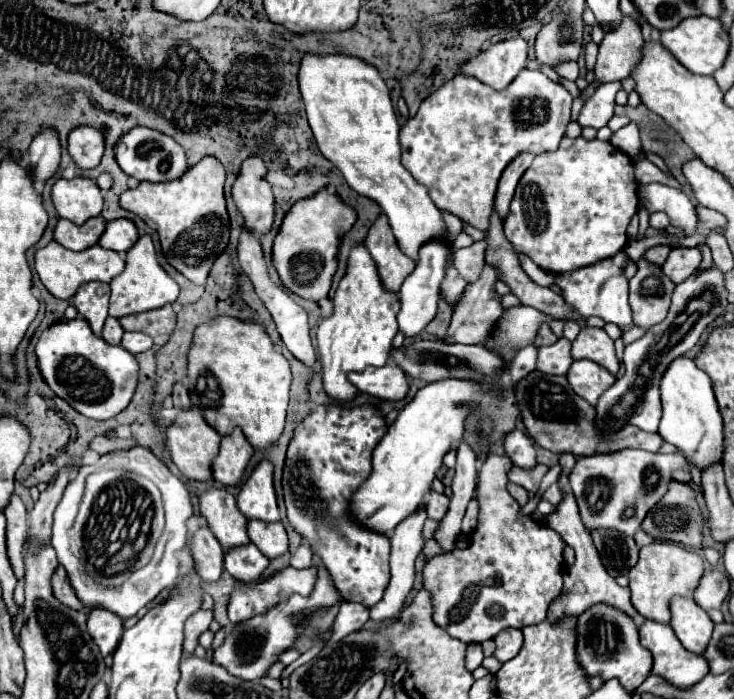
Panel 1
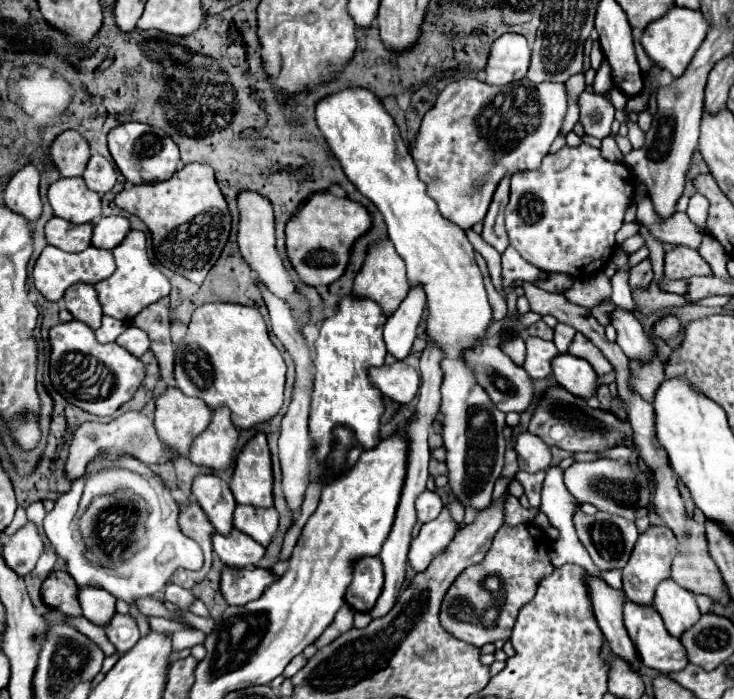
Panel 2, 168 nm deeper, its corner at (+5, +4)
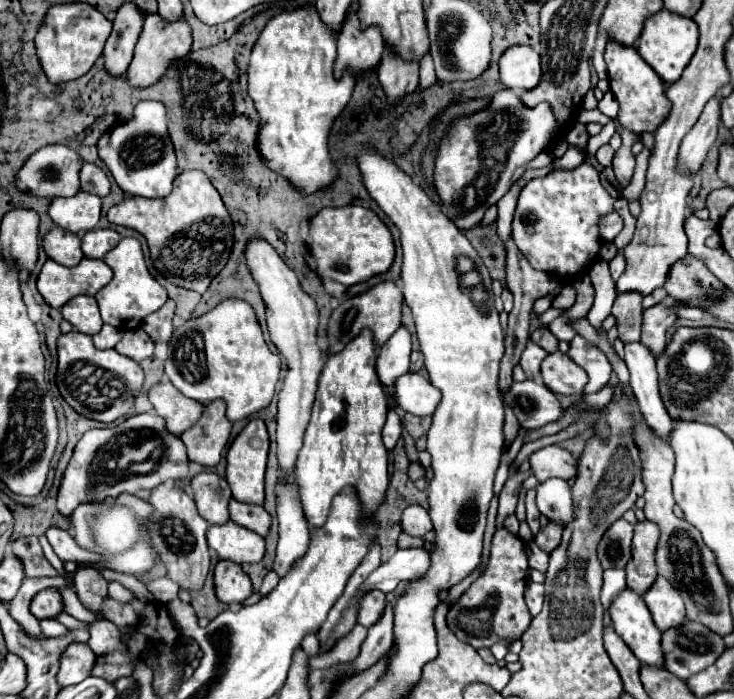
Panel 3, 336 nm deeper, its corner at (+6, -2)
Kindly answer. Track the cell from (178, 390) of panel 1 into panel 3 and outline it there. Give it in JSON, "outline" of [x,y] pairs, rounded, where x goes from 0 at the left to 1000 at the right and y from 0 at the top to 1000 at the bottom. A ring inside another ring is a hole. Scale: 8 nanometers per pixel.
{"outline":[[[230,428],[219,442],[214,442],[211,448],[200,451],[200,456],[195,456],[192,468],[211,491],[230,491],[236,479],[236,465],[233,465],[236,445],[238,445],[238,433]]]}

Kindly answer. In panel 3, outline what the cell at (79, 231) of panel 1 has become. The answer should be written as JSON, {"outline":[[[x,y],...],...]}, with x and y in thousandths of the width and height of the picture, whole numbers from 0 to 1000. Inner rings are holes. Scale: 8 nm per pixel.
{"outline":[[[72,325],[59,339],[59,356],[67,365],[67,371],[75,371],[78,376],[91,379],[91,382],[105,379],[113,371],[108,336],[89,330],[83,325]]]}

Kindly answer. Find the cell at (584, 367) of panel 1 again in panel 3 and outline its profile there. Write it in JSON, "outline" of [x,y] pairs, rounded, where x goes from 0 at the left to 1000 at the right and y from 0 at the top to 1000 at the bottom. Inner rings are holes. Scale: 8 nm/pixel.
{"outline":[[[756,502],[740,514],[737,536],[740,548],[759,565],[792,568],[800,551],[800,534],[764,502]]]}

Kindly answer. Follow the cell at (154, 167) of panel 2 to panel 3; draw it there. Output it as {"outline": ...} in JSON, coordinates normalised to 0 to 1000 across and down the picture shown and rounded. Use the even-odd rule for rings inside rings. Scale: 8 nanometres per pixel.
{"outline":[[[192,144],[184,153],[181,167],[173,176],[146,187],[135,199],[132,210],[135,225],[170,276],[189,282],[228,282],[233,276],[233,262],[241,250],[241,227],[228,190],[225,150],[219,144]]]}

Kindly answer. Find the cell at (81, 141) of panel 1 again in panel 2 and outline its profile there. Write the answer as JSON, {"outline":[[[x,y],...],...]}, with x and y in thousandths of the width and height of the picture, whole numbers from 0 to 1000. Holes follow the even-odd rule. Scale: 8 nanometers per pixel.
{"outline":[[[104,187],[82,190],[65,210],[65,219],[84,253],[112,253],[123,227],[120,205]]]}

